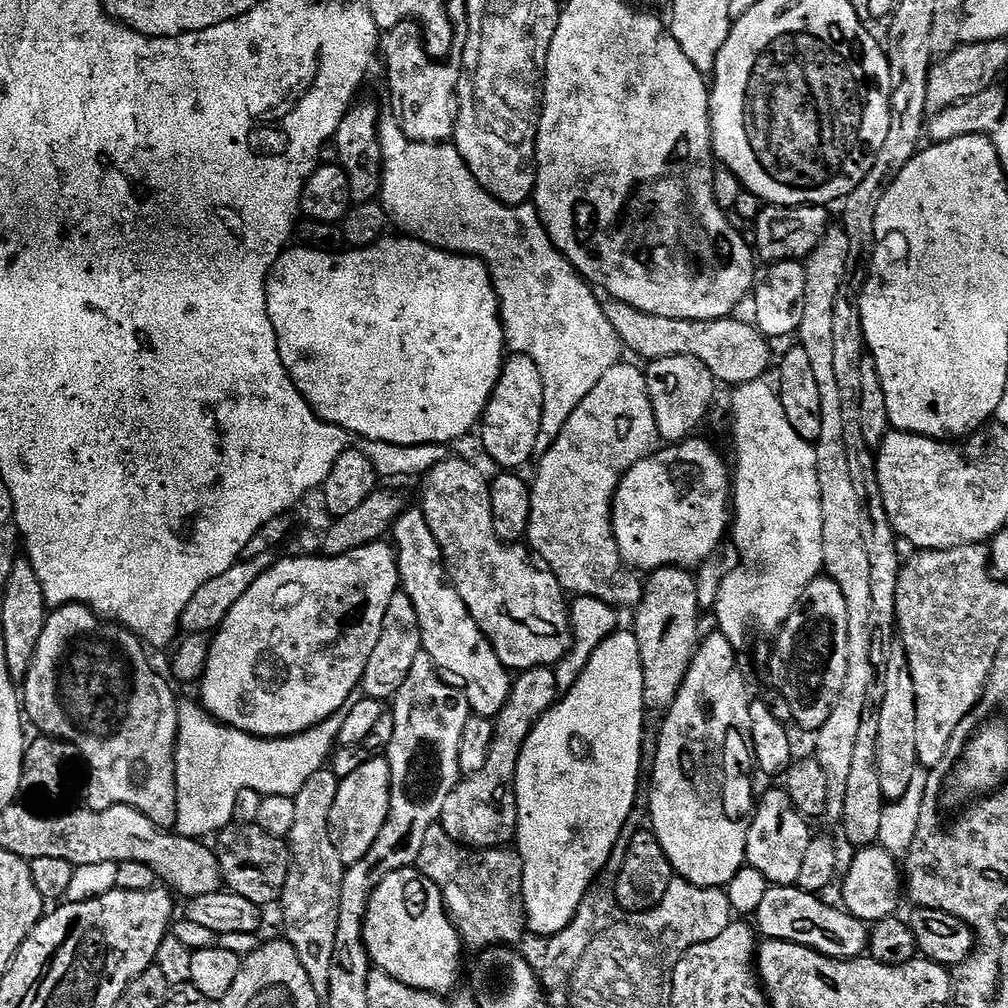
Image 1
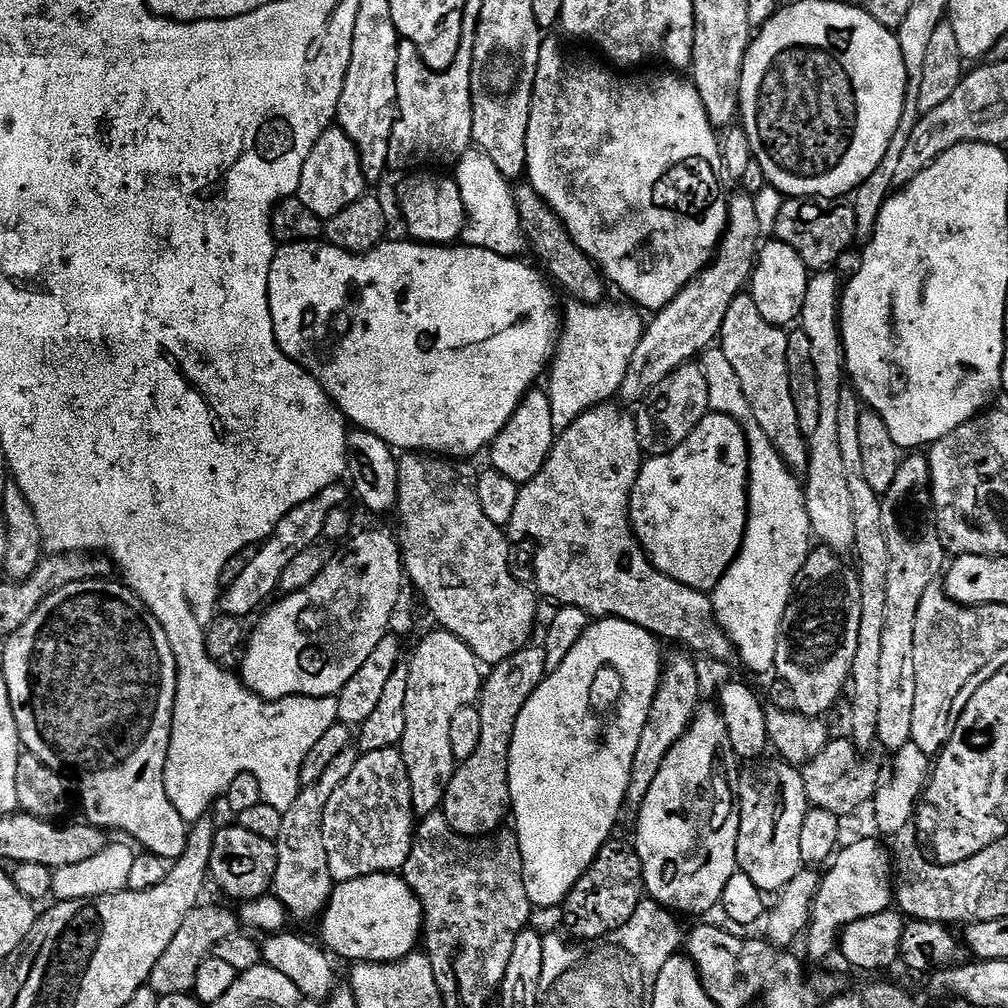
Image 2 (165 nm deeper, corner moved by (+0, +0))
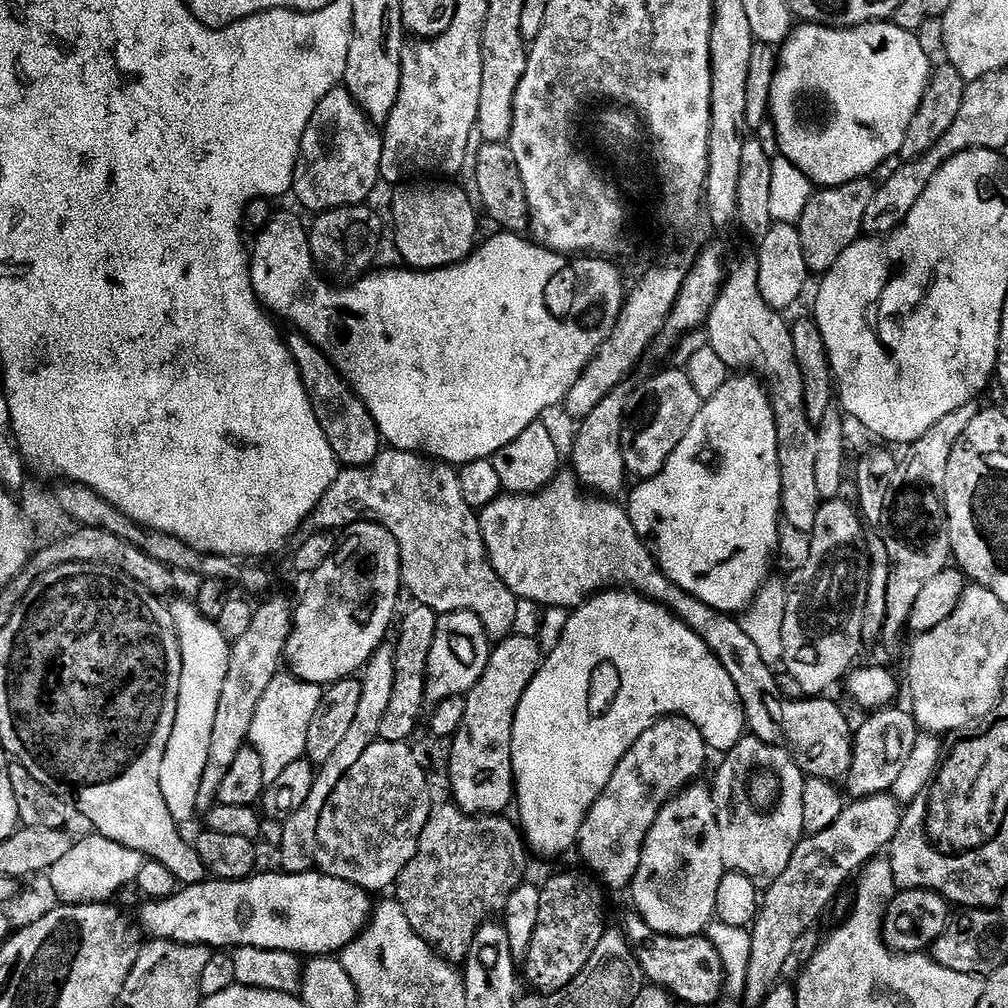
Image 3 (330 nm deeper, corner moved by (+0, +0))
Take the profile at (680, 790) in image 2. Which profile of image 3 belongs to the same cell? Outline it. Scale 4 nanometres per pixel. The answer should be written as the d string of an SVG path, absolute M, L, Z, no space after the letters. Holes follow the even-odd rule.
M689 786L658 814L642 850L640 865L630 885L635 911L656 932L667 936L698 936L713 922L718 902L718 886L726 871L722 858L720 827L716 821L716 802L711 791Z

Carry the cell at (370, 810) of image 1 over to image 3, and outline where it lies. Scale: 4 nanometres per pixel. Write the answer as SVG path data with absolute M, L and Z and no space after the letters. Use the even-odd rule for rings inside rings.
M378 739L335 786L318 823L318 868L325 876L342 878L369 894L377 894L383 888L391 889L414 858L420 835L432 813L434 799L428 793L428 776L410 745L402 740Z

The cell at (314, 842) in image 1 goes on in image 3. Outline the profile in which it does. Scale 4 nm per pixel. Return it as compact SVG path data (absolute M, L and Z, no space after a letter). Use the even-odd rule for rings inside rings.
M385 642L380 645L368 660L363 669L361 678L362 697L358 702L357 715L345 740L334 750L330 758L324 760L317 771L314 786L311 787L310 795L301 809L296 810L284 823L284 833L281 852L281 869L288 873L304 873L313 871L317 867L320 847L318 846L318 823L330 794L334 792L338 782L354 768L355 763L362 758L366 750L370 748L380 737L382 718L386 716L387 707L390 706L391 695L396 681L396 649L395 645ZM321 768L321 769L320 769Z

